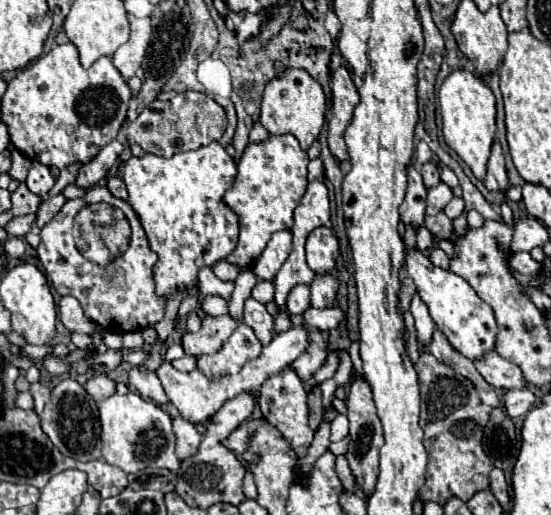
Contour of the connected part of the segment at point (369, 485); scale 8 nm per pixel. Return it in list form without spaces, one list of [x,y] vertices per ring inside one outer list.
[[[354,340],[350,344],[350,356],[354,362],[354,380],[348,394],[348,420],[350,420],[350,448],[348,448],[348,464],[352,474],[356,476],[356,482],[366,490],[366,494],[374,492],[376,476],[378,476],[378,458],[380,458],[380,444],[384,444],[384,428],[380,424],[380,416],[376,412],[376,404],[372,400],[372,390],[368,380],[362,372],[362,360],[360,360],[360,342]]]

